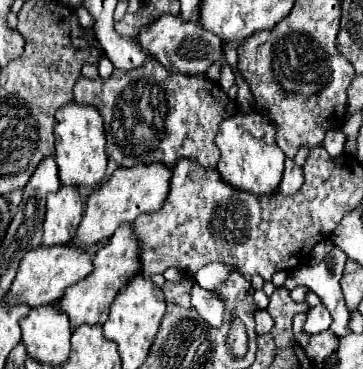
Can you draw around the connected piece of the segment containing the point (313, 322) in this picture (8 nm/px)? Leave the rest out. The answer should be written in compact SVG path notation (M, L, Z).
M318 304L308 310L308 320L304 324L304 330L310 334L320 334L330 328L330 322L332 322L330 312L324 308L324 304Z

